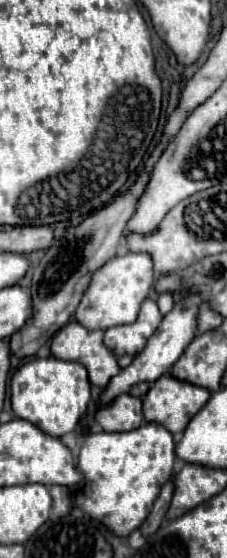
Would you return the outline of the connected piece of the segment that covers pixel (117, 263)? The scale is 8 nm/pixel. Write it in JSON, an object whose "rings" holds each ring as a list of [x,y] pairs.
{"rings":[[[124,253],[114,259],[110,259],[96,275],[92,275],[92,283],[88,283],[88,291],[84,291],[84,299],[76,307],[76,321],[82,327],[88,327],[90,331],[102,329],[114,325],[128,325],[134,323],[140,311],[142,301],[148,297],[148,293],[154,287],[154,267],[152,259],[146,253]]]}

